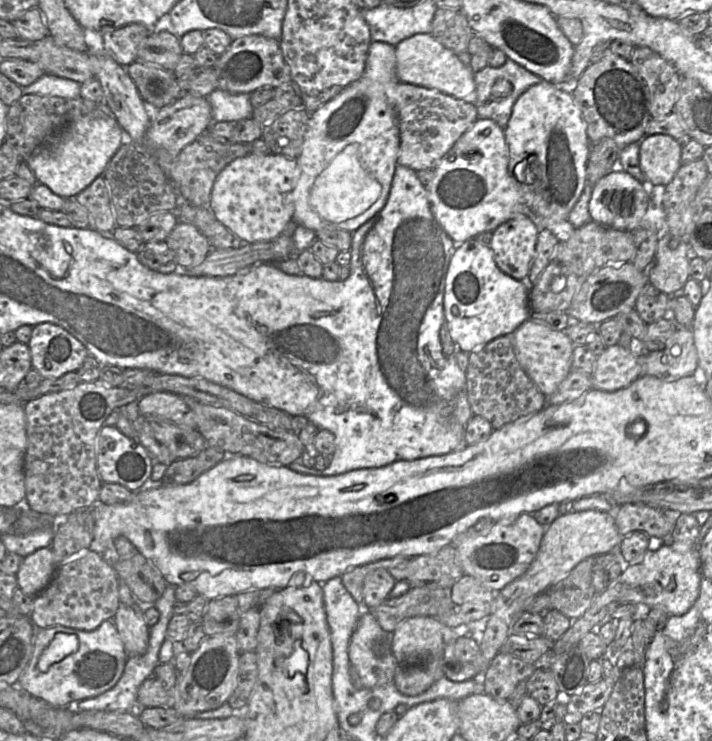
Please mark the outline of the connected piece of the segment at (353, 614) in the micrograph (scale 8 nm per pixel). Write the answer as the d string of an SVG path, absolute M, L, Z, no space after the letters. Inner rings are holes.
M341 576L333 577L322 583L322 589L326 621L329 627L332 645L332 693L336 706L338 707L338 705L345 704L345 695L356 692L350 675L348 648L352 634L365 608L351 596L343 585Z

